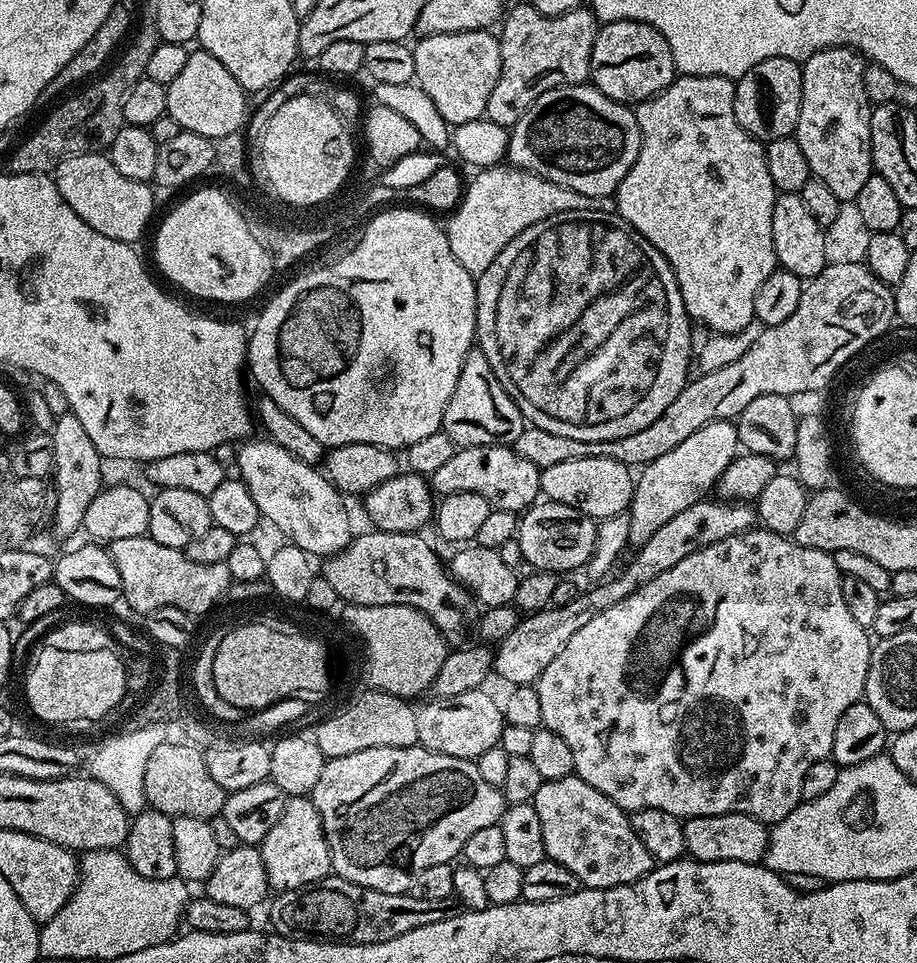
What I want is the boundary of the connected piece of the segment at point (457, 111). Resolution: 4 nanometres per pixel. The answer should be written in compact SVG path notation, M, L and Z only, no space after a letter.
M485 30L425 36L419 43L414 48L415 83L430 94L442 118L446 118L450 126L481 119L486 102L490 102L490 90L494 90L500 77L502 58L499 39Z

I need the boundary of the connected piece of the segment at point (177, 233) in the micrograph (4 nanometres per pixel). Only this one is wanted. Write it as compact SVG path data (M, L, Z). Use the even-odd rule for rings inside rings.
M200 188L197 192L192 192L164 221L160 224L160 229L156 232L156 264L164 271L164 276L172 284L177 284L184 292L189 292L192 296L201 296L204 300L217 300L220 304L240 304L243 300L248 300L251 296L256 296L268 284L268 279L274 274L272 259L266 249L258 244L253 234L250 234L249 227L246 226L245 219L242 218L242 211L239 207L228 201L228 196L224 192L219 192L216 188Z

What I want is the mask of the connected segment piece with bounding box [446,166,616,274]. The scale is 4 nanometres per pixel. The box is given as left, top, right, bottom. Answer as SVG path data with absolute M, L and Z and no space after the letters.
M497 166L485 168L475 173L473 180L467 181L464 196L460 199L459 206L451 213L452 221L446 224L450 250L454 250L454 258L462 262L462 266L468 272L478 274L494 262L495 256L499 254L522 230L532 228L534 222L542 222L553 212L568 212L570 210L594 210L595 212L616 212L616 201L612 196L587 196L571 192L557 184L549 184L546 178L542 178L533 172L526 172L523 168L515 166Z

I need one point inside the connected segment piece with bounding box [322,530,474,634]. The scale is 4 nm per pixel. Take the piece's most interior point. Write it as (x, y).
(377, 568)

